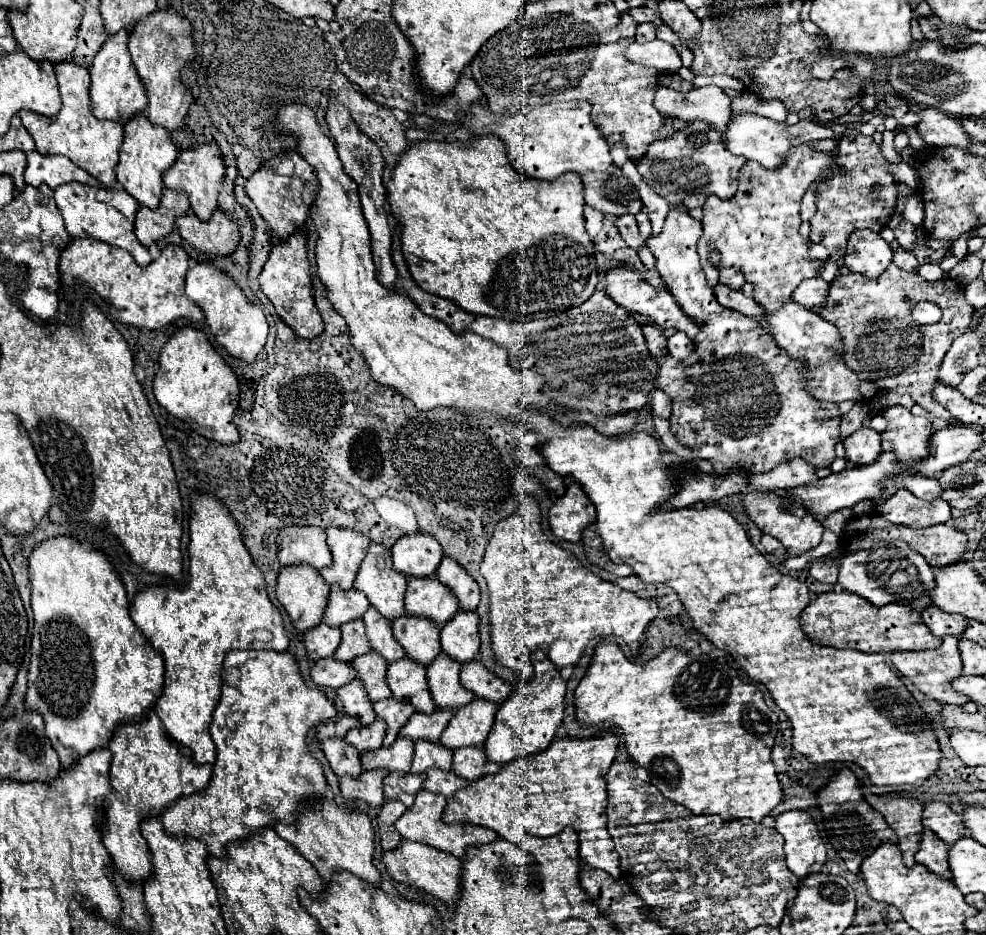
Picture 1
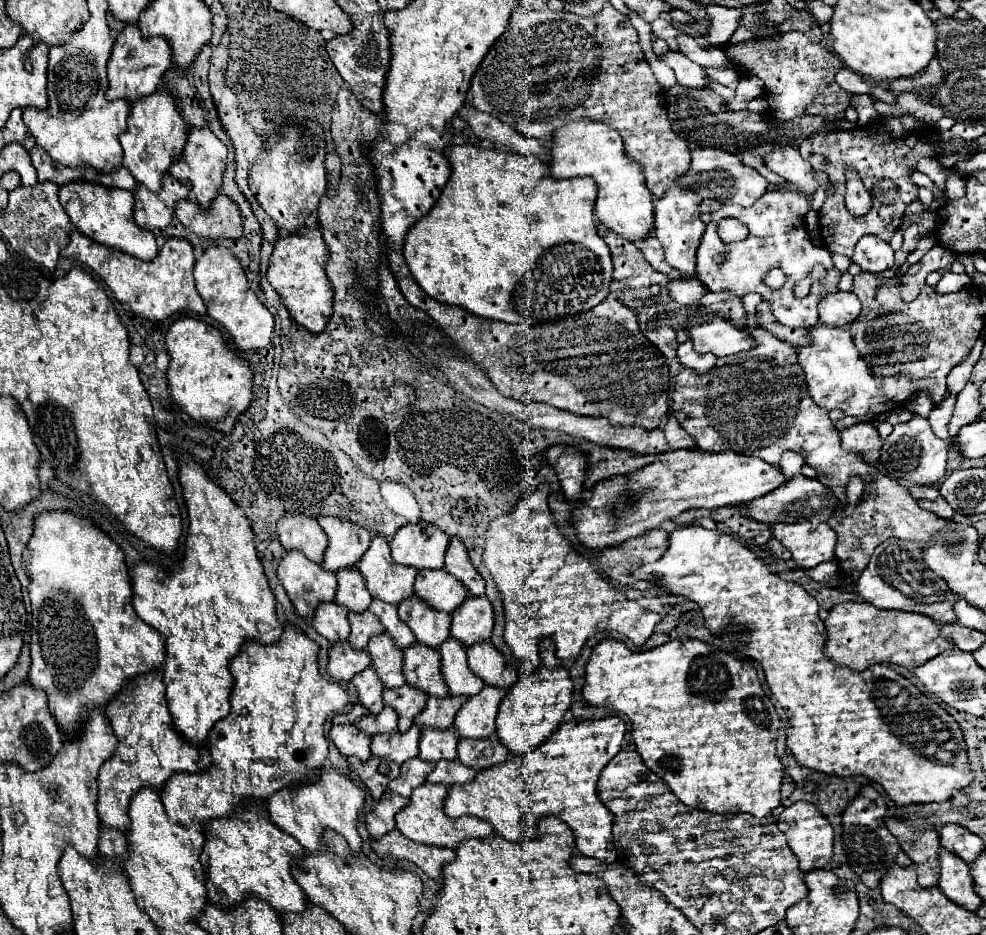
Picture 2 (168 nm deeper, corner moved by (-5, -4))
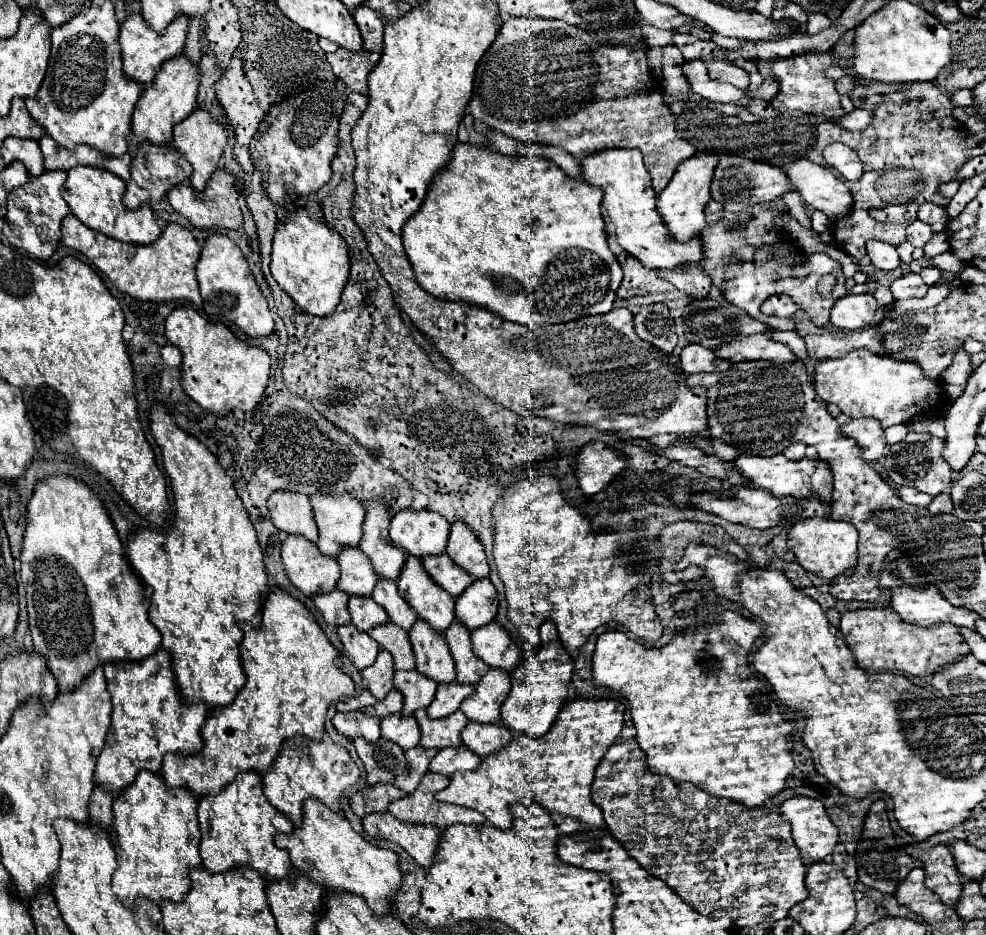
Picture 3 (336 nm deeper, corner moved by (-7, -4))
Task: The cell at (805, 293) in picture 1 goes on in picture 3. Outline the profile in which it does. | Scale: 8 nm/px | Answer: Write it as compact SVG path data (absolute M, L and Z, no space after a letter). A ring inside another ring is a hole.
M845 295L837 299L831 309L831 325L835 329L855 331L875 321L875 311L879 309L873 295Z

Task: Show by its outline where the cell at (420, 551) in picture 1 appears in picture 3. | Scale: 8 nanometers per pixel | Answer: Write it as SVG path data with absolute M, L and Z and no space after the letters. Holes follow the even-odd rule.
M405 509L391 517L391 541L409 555L441 555L449 539L449 523L433 511Z

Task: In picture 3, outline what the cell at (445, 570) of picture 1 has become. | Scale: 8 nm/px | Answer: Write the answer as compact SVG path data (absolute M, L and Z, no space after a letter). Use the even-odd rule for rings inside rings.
M457 521L451 525L451 535L445 551L463 571L467 571L473 579L485 579L489 575L489 565L485 561L485 551L479 539L473 535L465 523Z

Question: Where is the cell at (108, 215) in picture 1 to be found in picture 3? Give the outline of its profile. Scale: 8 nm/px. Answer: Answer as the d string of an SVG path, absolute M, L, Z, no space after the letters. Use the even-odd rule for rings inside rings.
M73 167L73 171L67 173L67 181L63 185L63 199L67 201L67 205L71 207L71 213L81 223L117 241L135 243L135 245L151 245L161 235L151 207L143 205L137 211L129 211L121 203L123 195L125 195L123 179L119 179L117 175L109 171L101 171L93 167Z

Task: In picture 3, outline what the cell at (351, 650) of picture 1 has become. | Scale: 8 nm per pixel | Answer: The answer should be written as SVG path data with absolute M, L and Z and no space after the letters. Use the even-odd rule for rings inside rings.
M351 597L349 615L351 615L351 623L359 631L369 631L371 627L389 623L385 609L381 605L377 605L371 597Z

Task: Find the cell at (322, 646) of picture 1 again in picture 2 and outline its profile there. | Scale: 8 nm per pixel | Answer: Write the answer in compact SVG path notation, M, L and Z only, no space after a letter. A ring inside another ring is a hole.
M335 601L321 603L315 609L313 627L319 635L327 637L329 643L347 641L349 639L349 623L347 623L347 609Z

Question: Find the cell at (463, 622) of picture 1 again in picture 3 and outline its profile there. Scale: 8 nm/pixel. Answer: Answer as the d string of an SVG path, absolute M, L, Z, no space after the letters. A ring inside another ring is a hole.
M489 579L473 581L461 597L455 599L455 617L469 631L485 627L497 615L497 591Z

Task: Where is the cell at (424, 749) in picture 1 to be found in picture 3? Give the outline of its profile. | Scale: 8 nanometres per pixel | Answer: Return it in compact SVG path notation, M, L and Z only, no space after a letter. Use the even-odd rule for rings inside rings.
M421 709L415 713L415 719L421 729L421 747L425 749L445 749L461 745L461 731L469 723L461 711L445 719L429 719L427 711Z

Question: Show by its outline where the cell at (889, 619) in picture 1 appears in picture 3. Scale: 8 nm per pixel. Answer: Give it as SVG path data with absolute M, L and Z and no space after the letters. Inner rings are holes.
M869 607L847 611L841 617L839 631L851 649L857 667L865 671L891 671L903 675L925 677L935 673L939 667L955 661L957 657L969 653L959 629L951 623L937 623L933 627L921 627L915 623L903 621L889 607Z

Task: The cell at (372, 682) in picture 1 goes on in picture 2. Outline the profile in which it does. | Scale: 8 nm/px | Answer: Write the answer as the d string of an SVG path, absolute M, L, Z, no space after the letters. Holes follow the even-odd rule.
M387 633L375 635L369 641L367 651L369 651L373 665L375 665L375 669L377 669L385 687L401 687L405 683L403 651L395 645L391 635L387 635Z

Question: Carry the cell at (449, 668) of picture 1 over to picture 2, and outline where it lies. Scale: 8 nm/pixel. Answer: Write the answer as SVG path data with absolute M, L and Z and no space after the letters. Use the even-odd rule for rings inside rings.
M449 637L443 647L439 647L443 665L443 677L449 687L451 695L477 695L483 689L483 679L477 677L469 665L467 665L467 655L465 655L465 645L459 643L457 639Z

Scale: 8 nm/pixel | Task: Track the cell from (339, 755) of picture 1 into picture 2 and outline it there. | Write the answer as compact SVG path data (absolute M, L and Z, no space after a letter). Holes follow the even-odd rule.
M349 723L349 725L333 725L329 731L329 737L335 741L337 749L341 751L341 755L351 757L357 755L361 761L371 757L371 735L359 731L357 725Z

